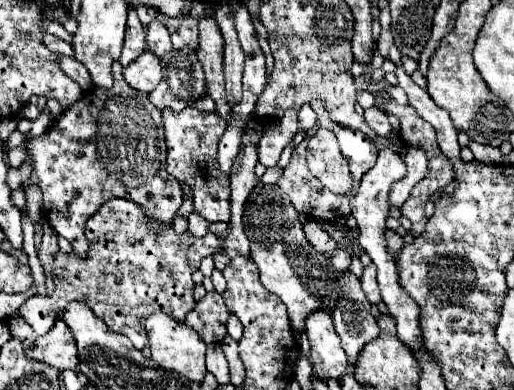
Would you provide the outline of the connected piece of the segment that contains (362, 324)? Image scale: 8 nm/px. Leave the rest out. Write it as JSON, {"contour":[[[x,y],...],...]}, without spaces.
{"contour":[[[351,272],[339,276],[341,298],[333,312],[333,324],[341,338],[343,350],[349,358],[349,364],[357,364],[359,352],[365,344],[379,336],[379,326],[371,314],[371,304],[363,296],[359,278]]]}

